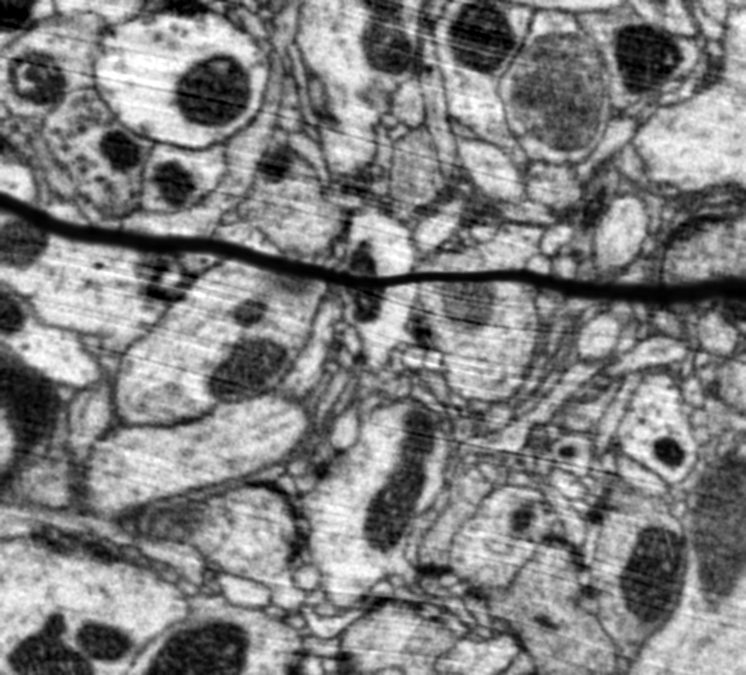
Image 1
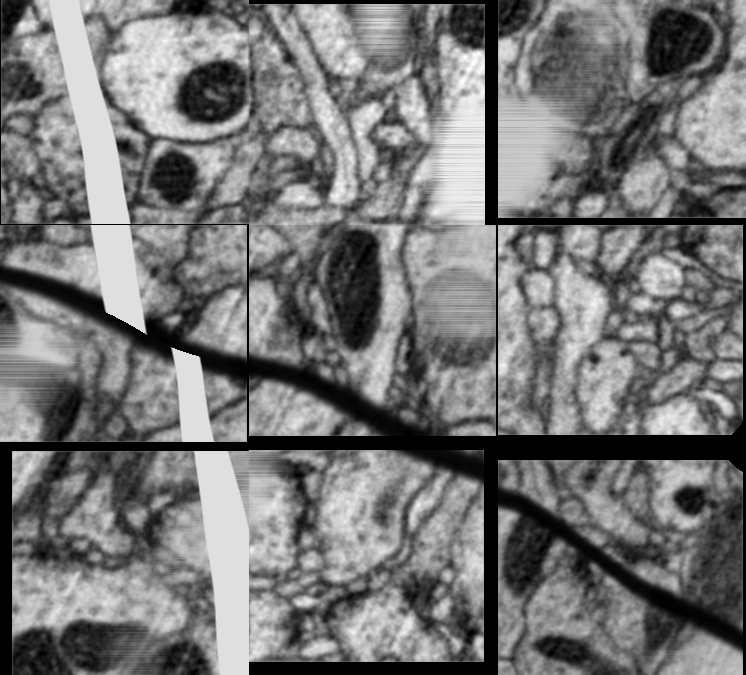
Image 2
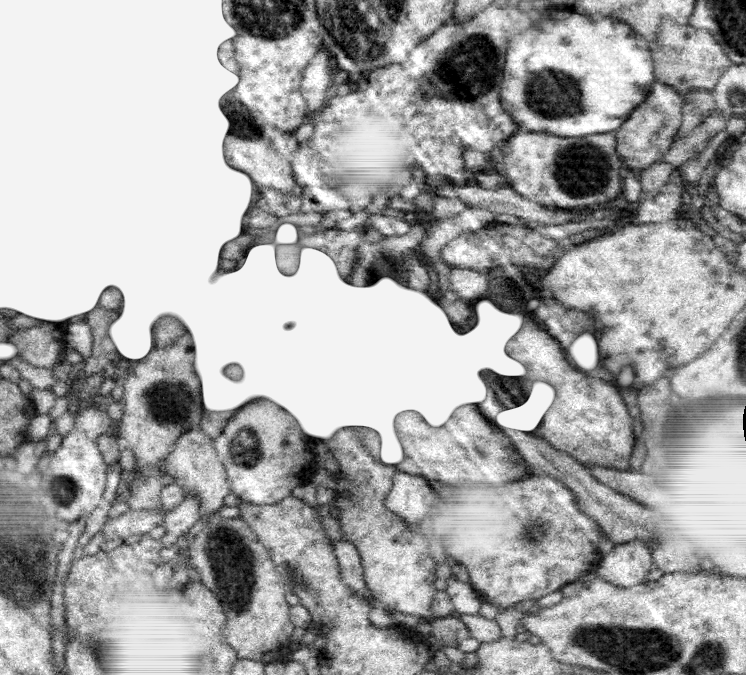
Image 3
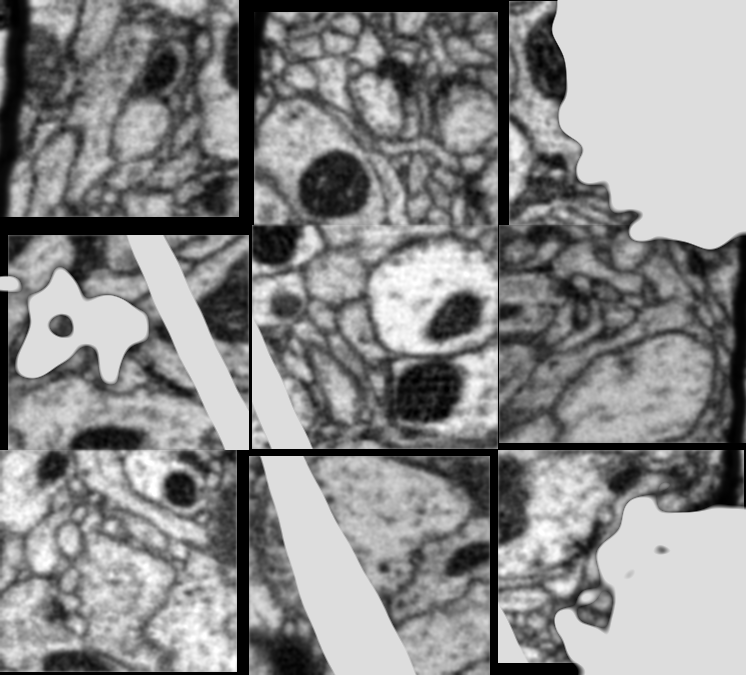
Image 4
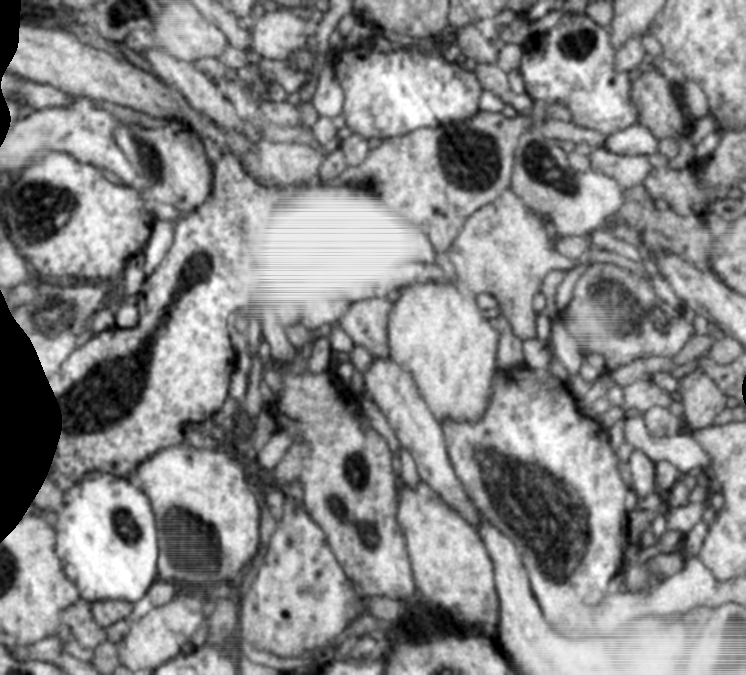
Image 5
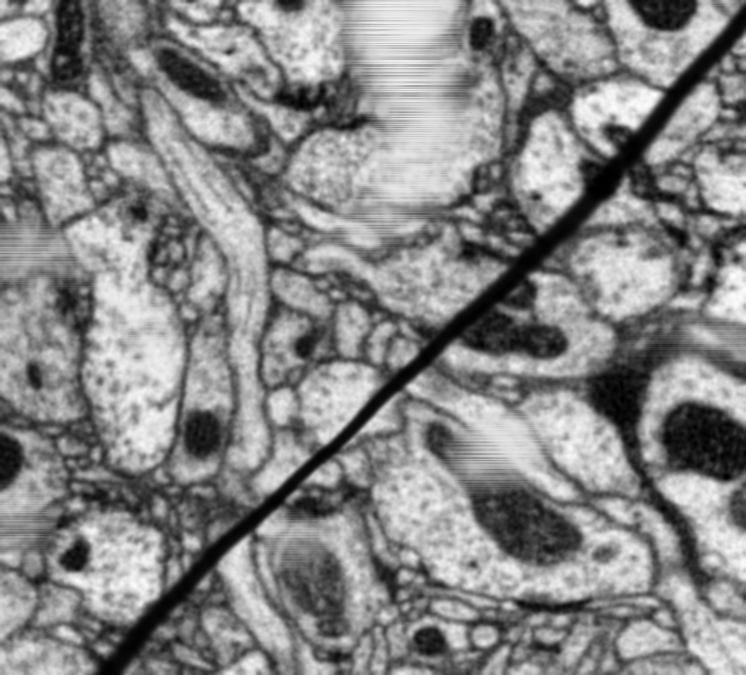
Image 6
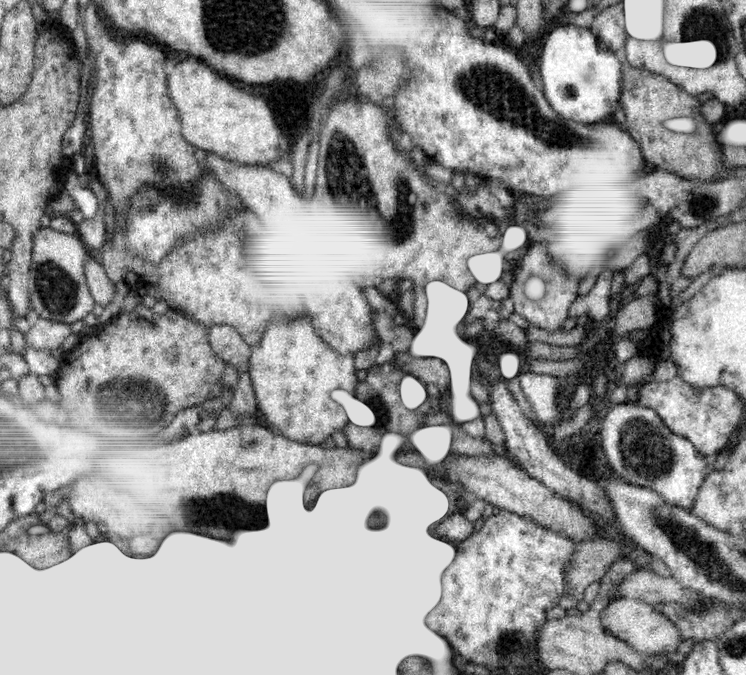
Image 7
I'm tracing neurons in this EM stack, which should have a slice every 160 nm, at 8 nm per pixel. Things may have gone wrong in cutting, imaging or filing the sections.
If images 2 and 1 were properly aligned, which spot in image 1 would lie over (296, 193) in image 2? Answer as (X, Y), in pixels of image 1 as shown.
(307, 193)

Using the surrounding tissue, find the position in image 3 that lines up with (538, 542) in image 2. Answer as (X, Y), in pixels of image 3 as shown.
(222, 551)

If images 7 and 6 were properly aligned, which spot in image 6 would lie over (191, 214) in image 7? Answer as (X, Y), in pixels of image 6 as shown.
(492, 510)

